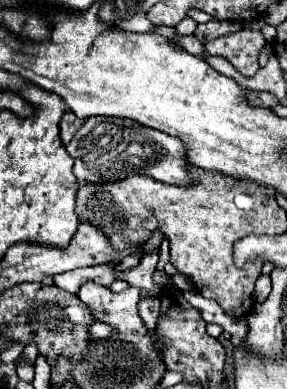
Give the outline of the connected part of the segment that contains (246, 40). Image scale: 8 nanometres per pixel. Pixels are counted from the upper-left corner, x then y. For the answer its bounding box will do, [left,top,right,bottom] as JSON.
[205,29,265,77]

